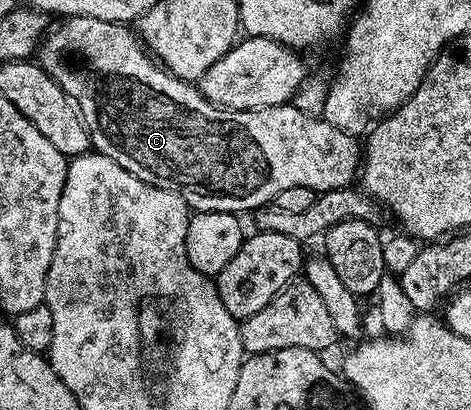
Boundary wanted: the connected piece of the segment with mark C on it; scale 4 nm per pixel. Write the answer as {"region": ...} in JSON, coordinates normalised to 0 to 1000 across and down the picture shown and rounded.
{"region":[[[151,39],[127,51],[130,61],[106,76],[83,110],[83,154],[91,173],[155,241],[157,256],[189,320],[189,349],[195,368],[236,385],[236,395],[253,395],[261,415],[287,424],[304,444],[321,454],[338,454],[346,463],[363,463],[380,473],[401,498],[403,510],[423,517],[490,517],[497,522],[535,520],[539,512],[577,500],[586,490],[592,463],[609,463],[616,454],[652,454],[675,473],[707,466],[713,459],[739,459],[760,437],[762,412],[771,398],[771,361],[760,334],[745,322],[730,322],[703,307],[692,293],[643,278],[643,268],[622,261],[620,251],[544,263],[531,273],[501,273],[488,263],[463,263],[427,227],[416,202],[382,195],[365,176],[352,171],[310,120],[289,85],[248,88],[242,98],[223,98],[208,117],[197,117],[197,68],[208,66],[208,49],[183,39]]]}

